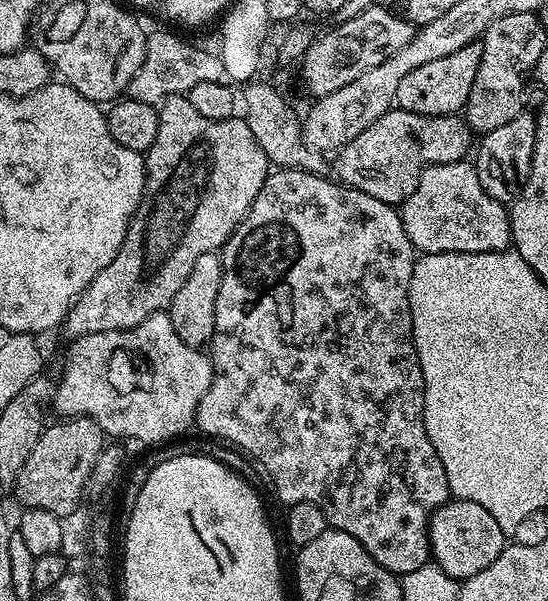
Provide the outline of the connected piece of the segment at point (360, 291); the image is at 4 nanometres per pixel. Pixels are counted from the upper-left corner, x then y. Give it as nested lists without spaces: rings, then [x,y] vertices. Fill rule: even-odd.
[[[277,169],[266,179],[263,189],[259,193],[259,197],[255,197],[251,209],[247,212],[244,219],[241,220],[241,224],[233,231],[233,236],[225,242],[224,247],[220,248],[219,254],[221,256],[221,267],[224,269],[224,275],[221,278],[219,297],[215,303],[217,331],[220,334],[225,334],[229,339],[220,339],[220,337],[217,337],[212,340],[211,348],[213,347],[213,351],[211,350],[211,362],[213,364],[213,380],[207,389],[207,393],[203,393],[203,397],[197,406],[195,427],[198,427],[203,434],[210,435],[213,439],[226,439],[227,442],[234,443],[237,447],[242,447],[247,454],[254,455],[265,466],[265,471],[269,474],[269,479],[273,482],[273,487],[277,490],[278,497],[285,502],[285,505],[295,503],[314,503],[315,505],[319,505],[319,509],[323,509],[323,513],[327,517],[327,521],[332,530],[351,533],[351,537],[355,537],[355,541],[359,541],[359,545],[363,545],[363,549],[367,549],[370,557],[380,567],[386,567],[393,575],[404,577],[410,575],[415,569],[426,566],[431,559],[429,549],[429,517],[437,508],[450,502],[451,492],[449,490],[449,482],[445,476],[445,470],[443,469],[443,461],[439,461],[439,457],[435,453],[435,445],[431,445],[431,437],[425,428],[425,378],[421,372],[421,362],[417,360],[417,348],[413,345],[413,314],[411,313],[411,305],[409,304],[409,286],[411,285],[411,277],[413,276],[415,248],[403,229],[403,221],[401,220],[398,208],[394,204],[379,201],[375,197],[371,197],[362,191],[357,191],[353,187],[346,187],[329,177],[313,175],[311,172],[302,169]]]

